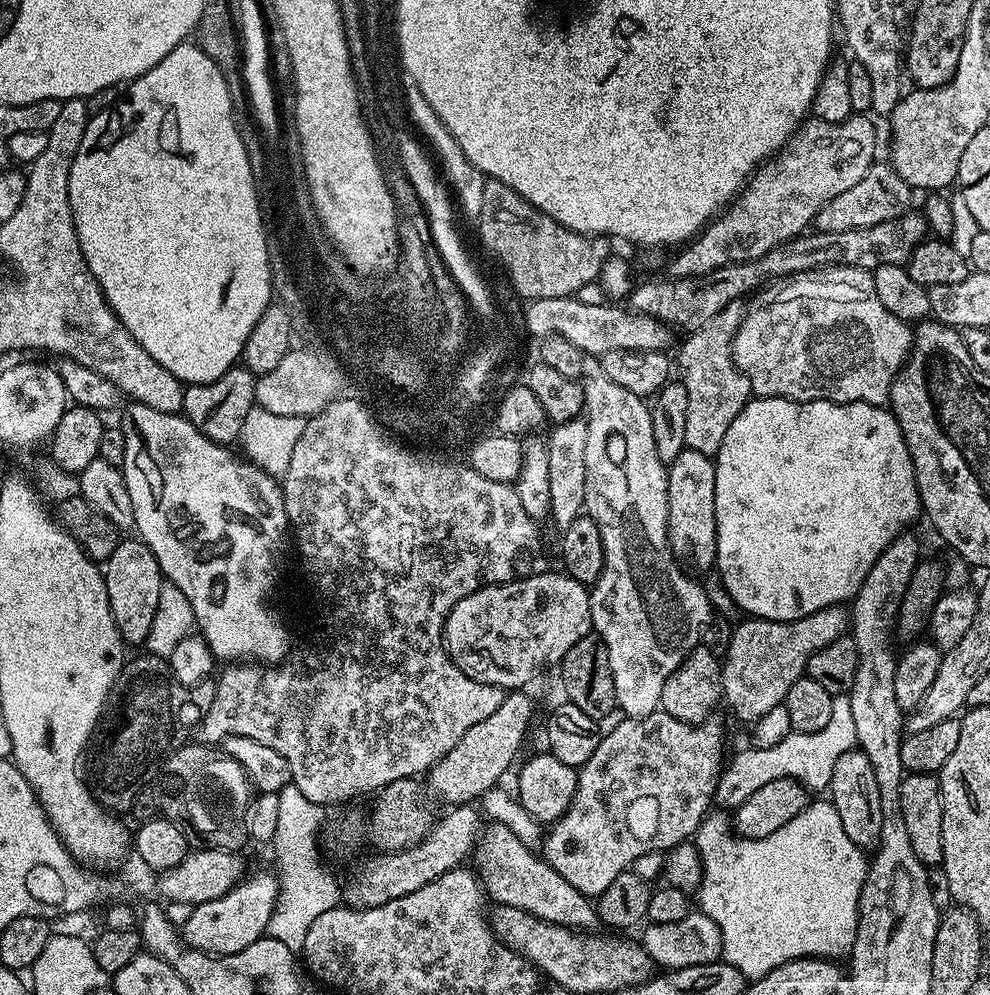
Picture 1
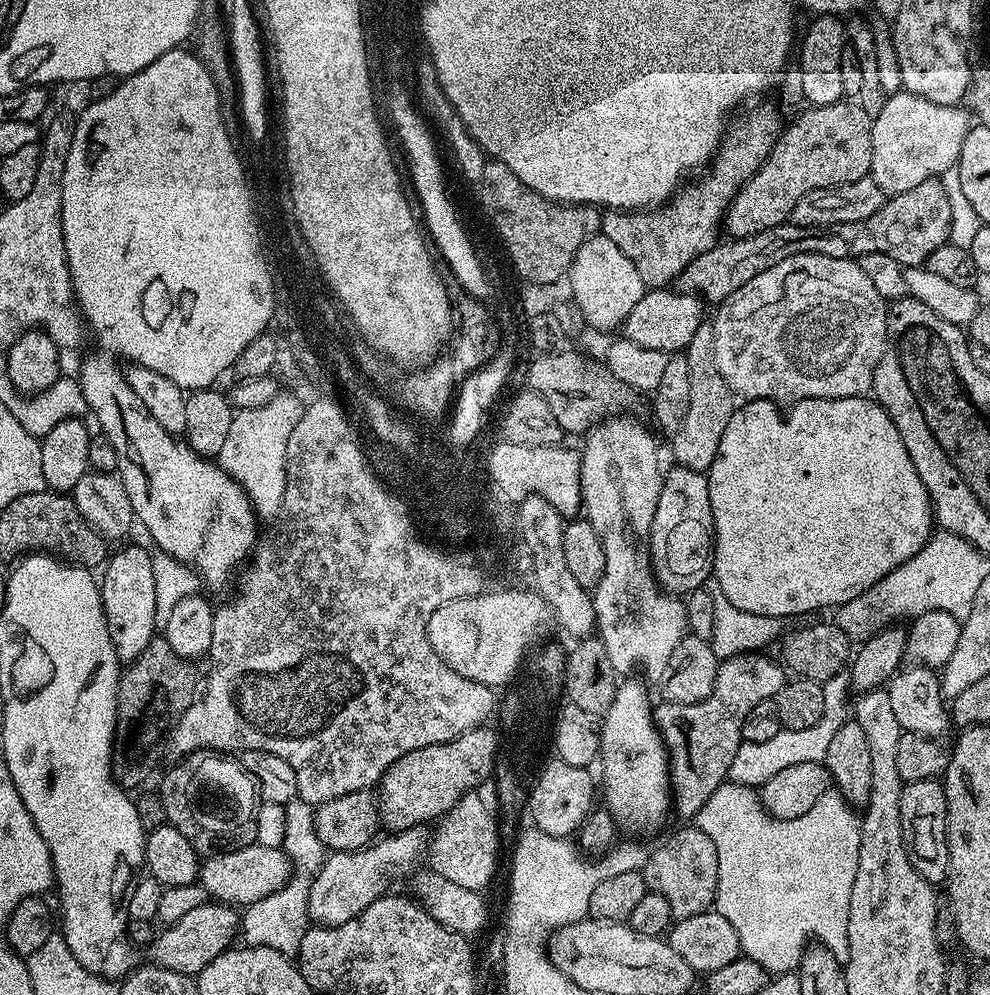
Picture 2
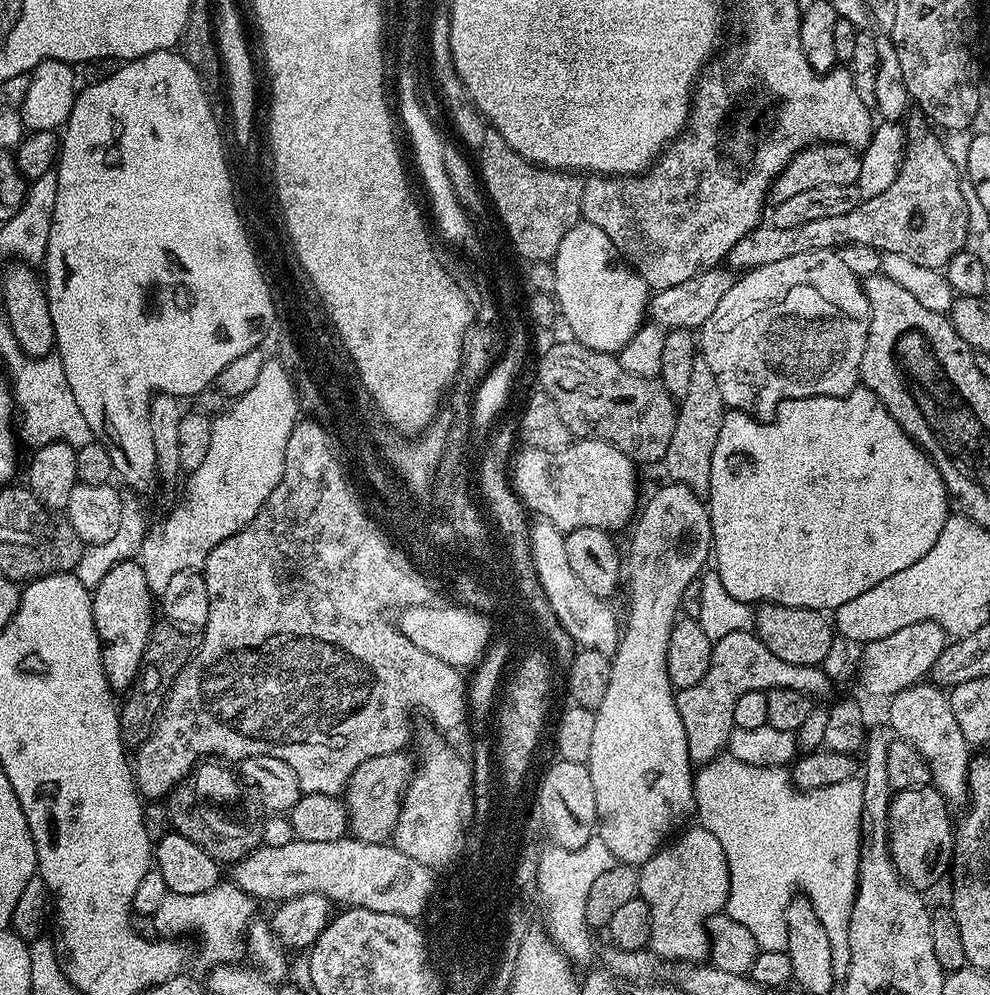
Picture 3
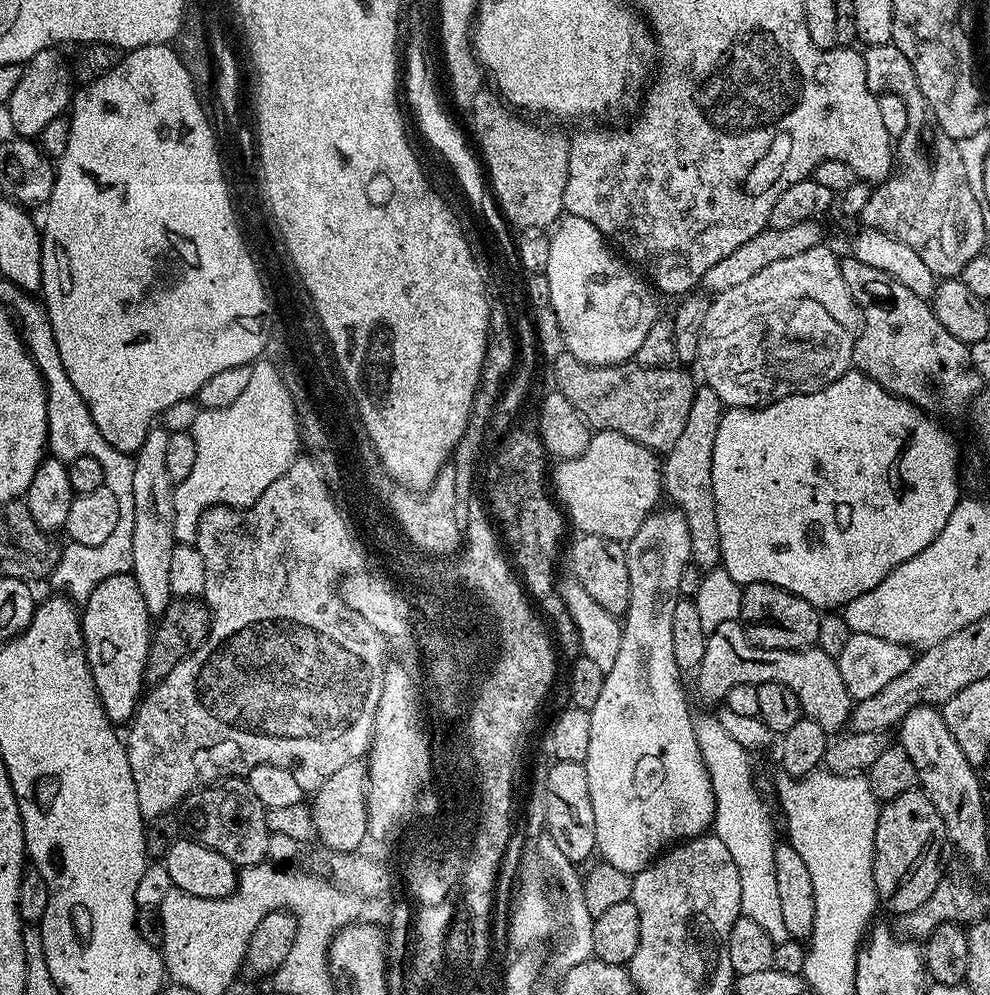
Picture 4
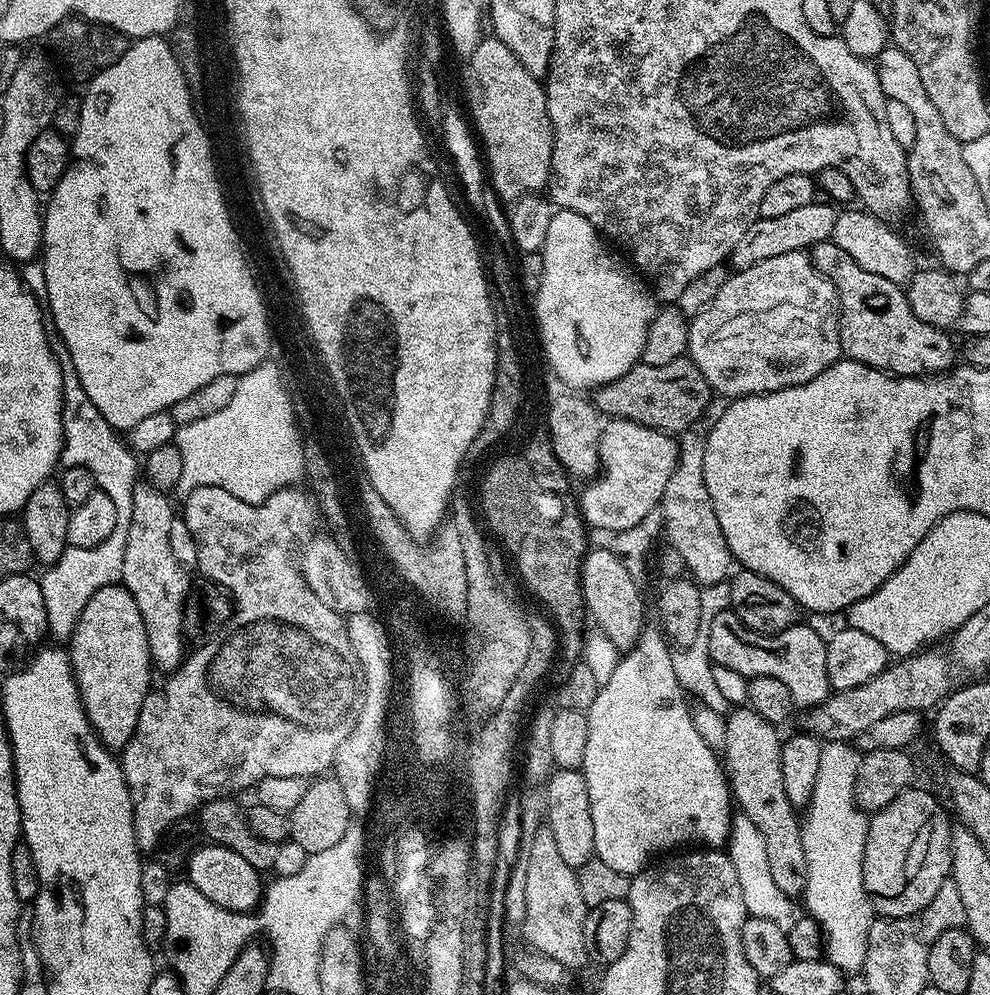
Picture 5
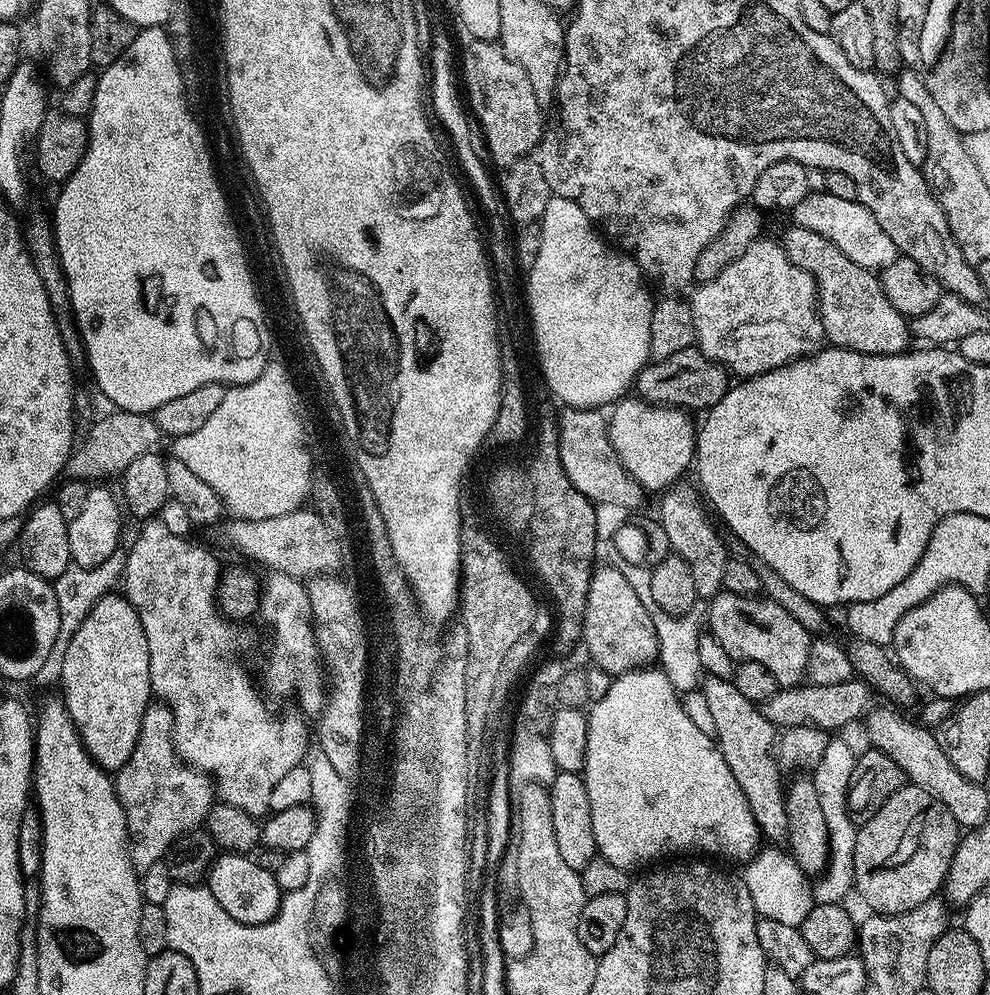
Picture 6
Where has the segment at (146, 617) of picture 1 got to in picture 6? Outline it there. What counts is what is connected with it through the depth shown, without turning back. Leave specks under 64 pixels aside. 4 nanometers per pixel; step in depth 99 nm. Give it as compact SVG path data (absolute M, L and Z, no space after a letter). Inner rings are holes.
M104 596L86 614L70 638L70 646L66 646L58 684L64 687L62 699L84 749L98 767L114 774L134 754L142 714L154 696L146 630L142 630L142 618L127 596Z

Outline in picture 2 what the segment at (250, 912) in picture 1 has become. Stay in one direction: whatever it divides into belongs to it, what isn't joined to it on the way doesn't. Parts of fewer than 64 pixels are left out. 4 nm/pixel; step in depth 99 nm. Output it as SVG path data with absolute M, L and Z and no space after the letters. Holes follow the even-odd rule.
M205 902L194 906L190 914L182 914L175 924L167 925L157 935L150 947L151 963L166 970L178 970L178 974L186 974L193 978L214 958L218 958L237 943L240 930L240 916L235 907L219 902Z

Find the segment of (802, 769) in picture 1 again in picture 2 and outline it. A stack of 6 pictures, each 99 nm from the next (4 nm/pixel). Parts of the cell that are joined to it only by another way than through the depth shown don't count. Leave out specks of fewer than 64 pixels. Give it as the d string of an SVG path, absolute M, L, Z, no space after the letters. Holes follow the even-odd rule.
M840 676L840 680L830 678L832 684L824 682L828 688L828 708L822 714L822 722L818 726L810 726L810 730L786 730L781 728L774 738L767 742L742 742L738 746L738 754L734 754L734 763L728 771L728 780L733 784L744 784L748 788L756 788L765 784L774 774L786 770L786 766L795 766L797 762L821 762L826 749L834 739L834 734L844 725L850 716L851 676Z

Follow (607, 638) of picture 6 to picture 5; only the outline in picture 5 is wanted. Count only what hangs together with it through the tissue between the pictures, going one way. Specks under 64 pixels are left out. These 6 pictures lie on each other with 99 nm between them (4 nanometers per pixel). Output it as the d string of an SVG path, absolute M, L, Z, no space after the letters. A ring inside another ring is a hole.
M607 546L589 547L580 571L580 585L584 591L587 615L600 623L597 624L599 631L604 632L616 648L627 650L635 646L646 627L644 596L640 593L641 585L630 578L630 570L626 570L622 557L617 552L611 552Z

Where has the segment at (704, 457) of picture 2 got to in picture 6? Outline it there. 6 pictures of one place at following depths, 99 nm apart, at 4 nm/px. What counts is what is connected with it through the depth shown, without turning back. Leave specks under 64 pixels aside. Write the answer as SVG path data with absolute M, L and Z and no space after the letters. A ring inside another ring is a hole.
M684 483L673 484L659 497L661 500L658 521L662 529L666 530L671 551L682 556L690 566L697 597L711 598L717 596L724 587L722 574L726 574L726 562L730 559L730 552L724 545L723 538L716 533L716 528L712 525L713 517L705 501L698 495L697 489L693 485L692 489L690 485Z

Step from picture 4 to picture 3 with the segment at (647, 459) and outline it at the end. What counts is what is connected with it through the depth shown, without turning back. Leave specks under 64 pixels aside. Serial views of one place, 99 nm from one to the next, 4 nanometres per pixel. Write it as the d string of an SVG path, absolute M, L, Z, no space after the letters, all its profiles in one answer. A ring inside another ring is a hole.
M576 440L573 443L567 444L562 450L554 450L553 452L538 450L537 448L527 446L521 447L519 451L515 453L514 463L510 468L510 479L516 495L519 496L521 503L527 511L532 514L537 512L535 514L537 517L549 520L560 532L567 534L579 528L603 528L605 530L613 530L612 528L620 528L623 524L631 525L634 517L637 515L636 468L638 469L637 461L633 460L631 456L626 455L622 450L618 450L614 445L607 444L604 440Z

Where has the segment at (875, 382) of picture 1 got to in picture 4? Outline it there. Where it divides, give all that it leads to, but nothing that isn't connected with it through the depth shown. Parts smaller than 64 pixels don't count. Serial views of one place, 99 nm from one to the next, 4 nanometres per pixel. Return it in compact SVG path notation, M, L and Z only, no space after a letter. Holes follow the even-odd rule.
M819 246L795 254L792 258L782 258L778 262L773 262L764 270L759 270L758 274L747 279L742 285L719 293L709 303L708 312L704 315L696 360L698 365L700 364L701 370L704 371L703 383L712 388L714 394L718 394L721 405L728 408L762 408L766 404L772 404L775 400L781 400L787 396L797 396L803 392L817 392L819 388L825 388L827 384L838 379L843 372L849 371L853 367L852 351L861 327L860 308L850 294L850 286L846 286L846 281L842 279L840 260L828 248Z

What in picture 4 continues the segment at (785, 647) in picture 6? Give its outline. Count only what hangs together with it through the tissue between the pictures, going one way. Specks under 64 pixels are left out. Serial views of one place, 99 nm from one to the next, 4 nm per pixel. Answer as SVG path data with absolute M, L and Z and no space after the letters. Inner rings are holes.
M735 620L723 621L708 633L706 654L702 654L702 662L694 679L701 698L717 700L716 702L723 701L724 695L734 686L782 682L782 686L790 686L790 690L794 690L801 713L807 719L818 722L818 726L822 726L822 730L829 734L839 733L849 723L854 707L852 695L846 690L846 682L842 682L836 657L824 653L817 646L762 649L750 642L745 625Z

